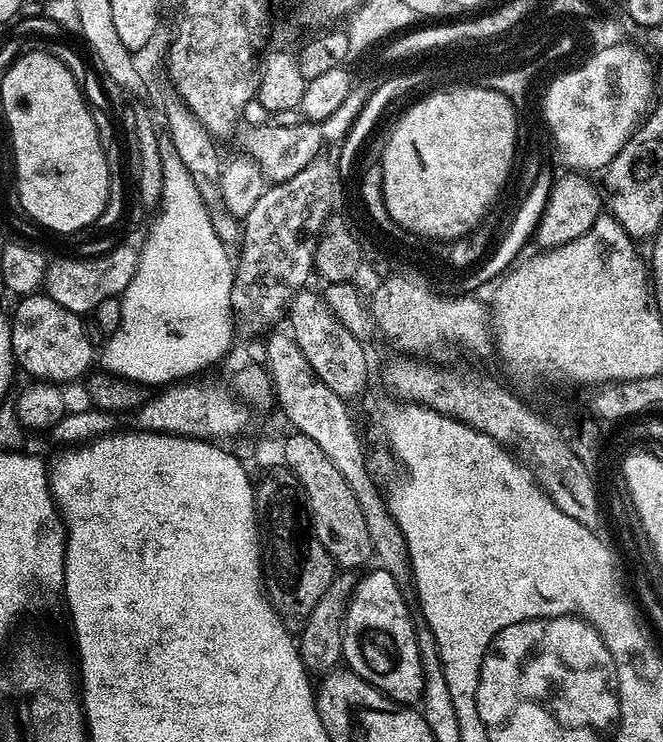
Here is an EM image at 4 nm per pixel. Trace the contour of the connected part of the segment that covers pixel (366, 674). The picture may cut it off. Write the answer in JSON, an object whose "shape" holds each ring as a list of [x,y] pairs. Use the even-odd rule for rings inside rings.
{"shape":[[[379,567],[373,571],[369,576],[359,577],[348,607],[342,660],[351,671],[357,672],[367,684],[372,684],[391,700],[412,706],[424,694],[424,671],[418,654],[416,629],[390,574]]]}

